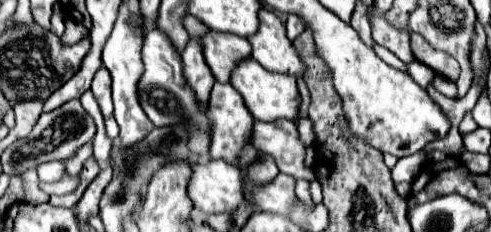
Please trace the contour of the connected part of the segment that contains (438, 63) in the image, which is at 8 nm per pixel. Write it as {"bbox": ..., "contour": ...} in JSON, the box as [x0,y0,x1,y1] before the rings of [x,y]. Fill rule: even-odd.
{"bbox":[410,33,460,81],"contour":[[[412,33],[410,37],[410,47],[412,47],[412,55],[428,65],[432,71],[440,73],[442,77],[450,79],[450,81],[456,81],[458,75],[460,75],[460,67],[456,67],[456,61],[452,61],[452,57],[444,51],[436,51],[432,49],[422,37],[418,37],[416,33]]]}

